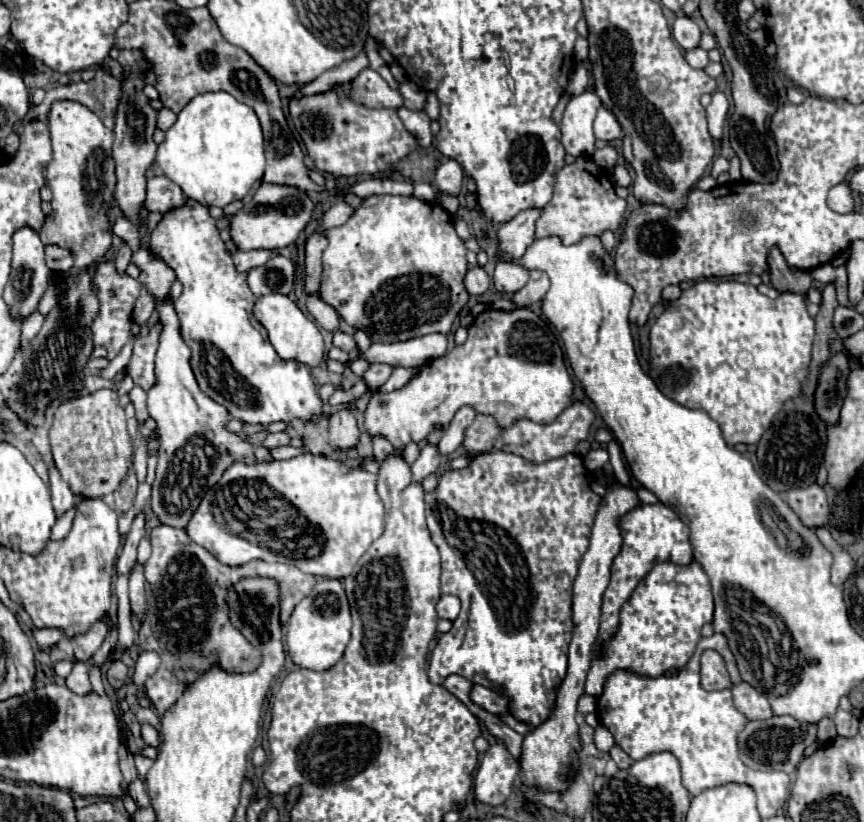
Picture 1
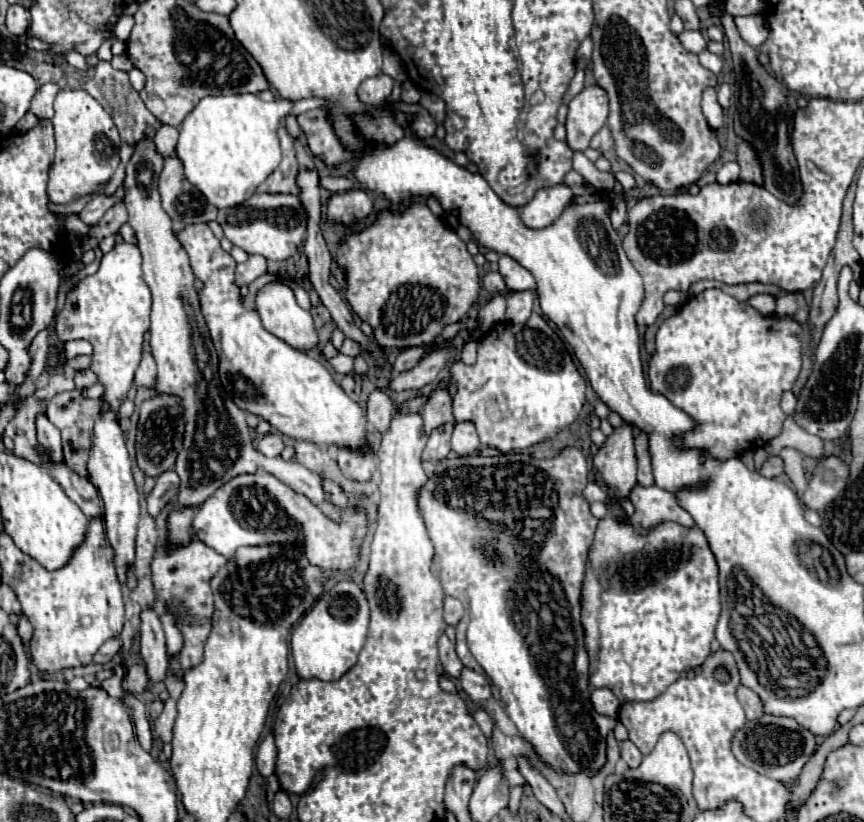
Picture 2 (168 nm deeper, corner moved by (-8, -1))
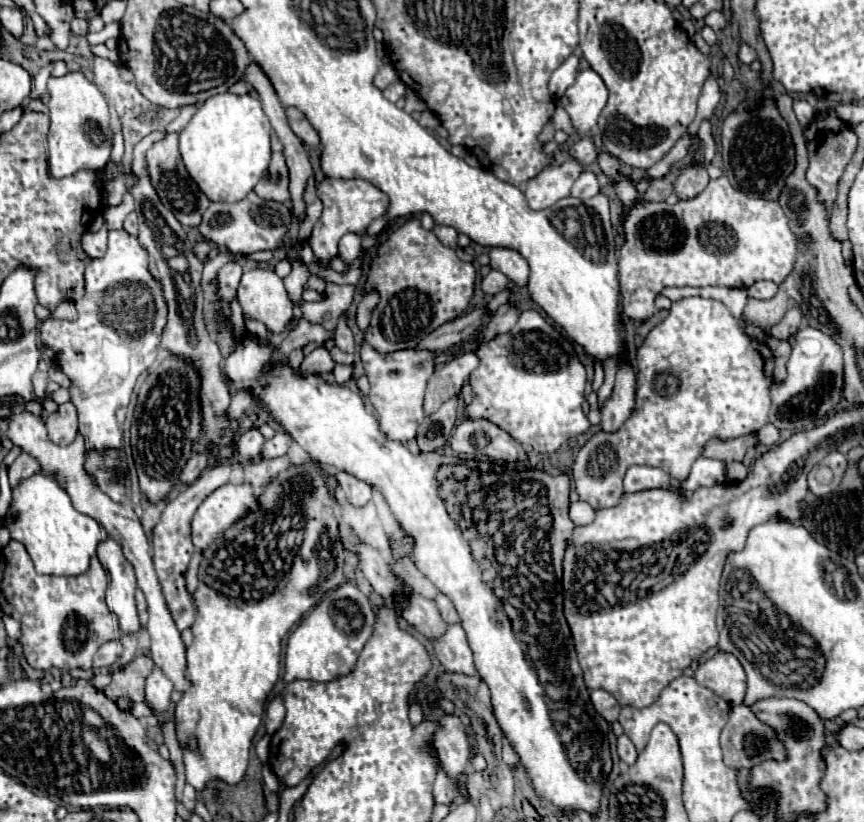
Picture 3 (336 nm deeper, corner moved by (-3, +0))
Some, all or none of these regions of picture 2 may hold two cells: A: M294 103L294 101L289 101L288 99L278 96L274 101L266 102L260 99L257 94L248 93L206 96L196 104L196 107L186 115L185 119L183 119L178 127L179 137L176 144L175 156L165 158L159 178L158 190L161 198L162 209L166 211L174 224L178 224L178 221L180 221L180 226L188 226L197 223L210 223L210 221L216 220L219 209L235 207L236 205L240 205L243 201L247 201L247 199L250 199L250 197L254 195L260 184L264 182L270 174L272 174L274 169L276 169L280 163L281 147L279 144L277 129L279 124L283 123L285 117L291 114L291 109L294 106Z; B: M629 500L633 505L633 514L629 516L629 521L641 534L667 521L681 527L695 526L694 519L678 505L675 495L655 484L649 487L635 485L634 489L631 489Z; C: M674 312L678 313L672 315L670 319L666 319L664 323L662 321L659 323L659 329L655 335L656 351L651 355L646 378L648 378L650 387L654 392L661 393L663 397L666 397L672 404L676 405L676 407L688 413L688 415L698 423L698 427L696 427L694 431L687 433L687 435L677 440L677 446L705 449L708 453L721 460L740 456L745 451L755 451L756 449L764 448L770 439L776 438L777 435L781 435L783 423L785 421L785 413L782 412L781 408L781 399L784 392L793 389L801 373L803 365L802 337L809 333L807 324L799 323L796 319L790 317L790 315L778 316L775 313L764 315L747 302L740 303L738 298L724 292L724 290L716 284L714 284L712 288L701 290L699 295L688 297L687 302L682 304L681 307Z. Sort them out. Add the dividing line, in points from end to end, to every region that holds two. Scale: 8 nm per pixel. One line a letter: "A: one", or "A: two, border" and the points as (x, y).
A: two, border (174, 156), (181, 163), (183, 176), (218, 209)
B: one
C: one

